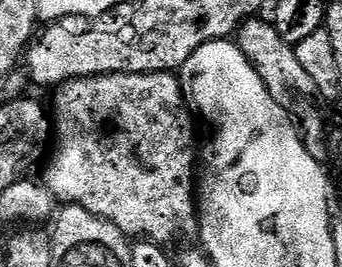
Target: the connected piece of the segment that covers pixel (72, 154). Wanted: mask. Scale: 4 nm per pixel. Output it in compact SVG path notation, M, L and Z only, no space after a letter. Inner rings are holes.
M174 72L170 73L106 73L100 77L78 77L76 81L69 81L58 90L59 105L63 108L65 116L71 120L71 138L60 147L55 153L55 158L47 165L47 179L45 185L50 189L60 202L80 205L98 217L104 217L106 221L112 221L125 234L138 235L140 238L156 243L167 243L170 237L178 235L182 229L196 228L197 225L197 201L191 198L191 189L174 181L170 173L175 173L179 165L187 169L191 165L191 156L195 153L195 125L191 122L192 110L189 108L188 98L181 84L180 78ZM167 157L179 157L179 165L170 161Z

